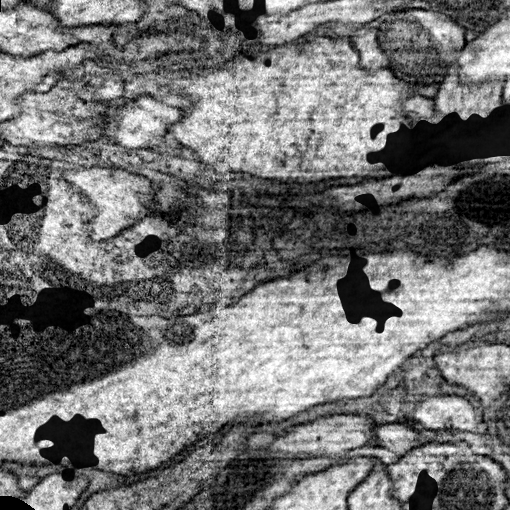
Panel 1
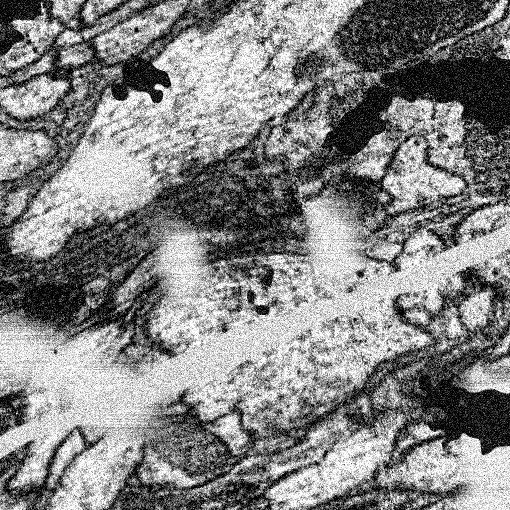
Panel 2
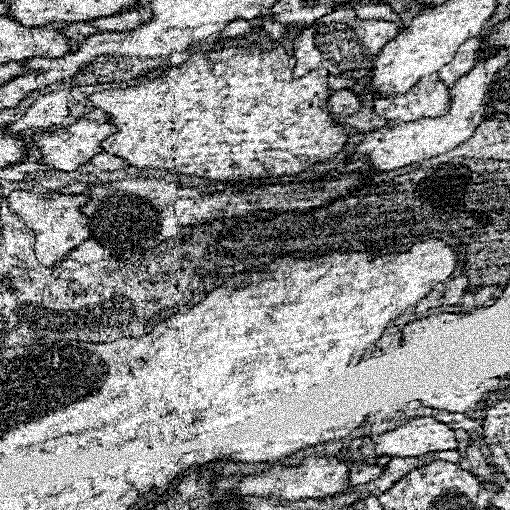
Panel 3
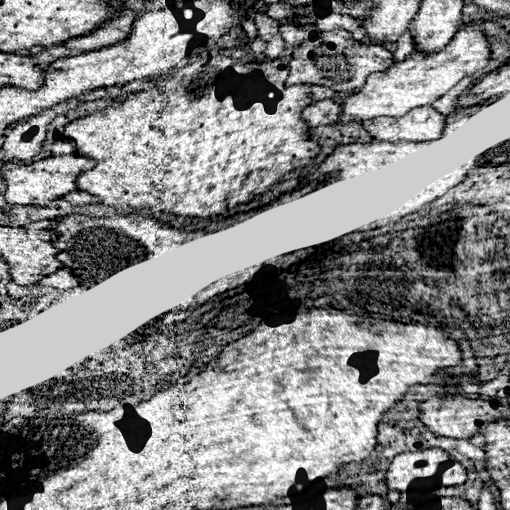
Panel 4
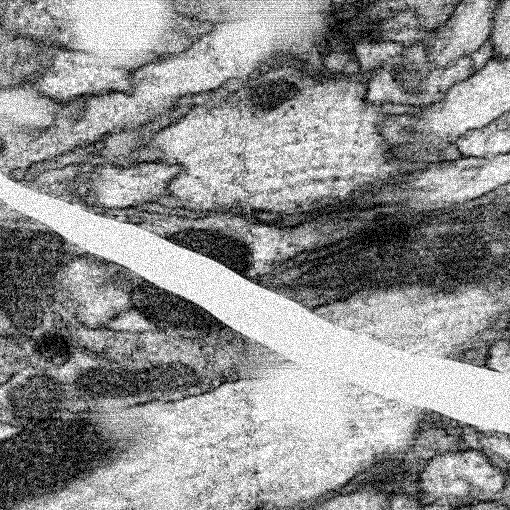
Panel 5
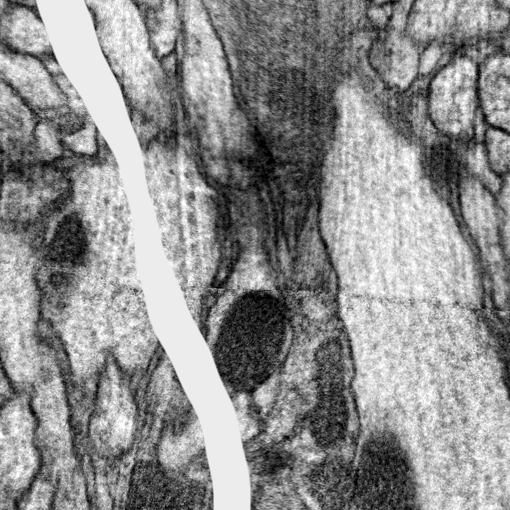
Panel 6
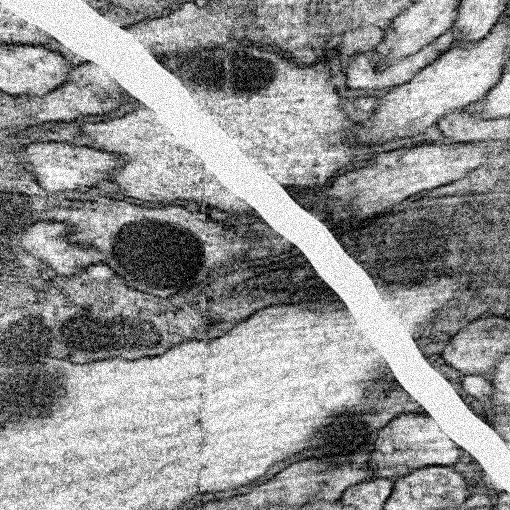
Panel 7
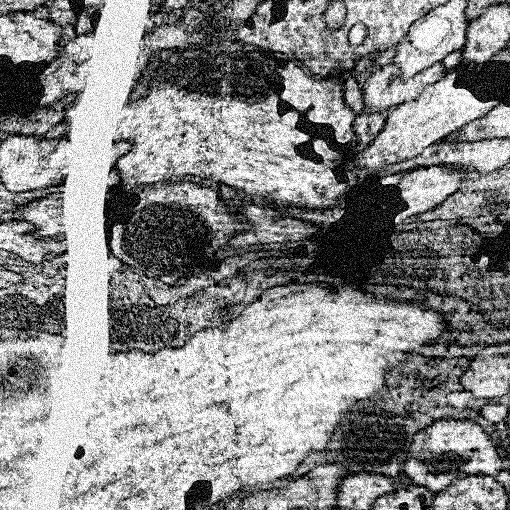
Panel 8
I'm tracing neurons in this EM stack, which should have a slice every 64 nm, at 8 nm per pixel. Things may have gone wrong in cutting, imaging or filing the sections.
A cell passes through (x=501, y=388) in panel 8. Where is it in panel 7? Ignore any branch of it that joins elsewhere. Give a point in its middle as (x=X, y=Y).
(x=476, y=348)

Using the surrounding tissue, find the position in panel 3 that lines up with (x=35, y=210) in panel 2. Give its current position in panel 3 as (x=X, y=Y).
(x=434, y=282)

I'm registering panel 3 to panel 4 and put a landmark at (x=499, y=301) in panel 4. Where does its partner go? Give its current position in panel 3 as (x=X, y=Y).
(x=497, y=223)

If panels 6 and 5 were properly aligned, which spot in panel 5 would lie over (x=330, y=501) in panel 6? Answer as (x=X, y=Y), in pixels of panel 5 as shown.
(x=23, y=396)

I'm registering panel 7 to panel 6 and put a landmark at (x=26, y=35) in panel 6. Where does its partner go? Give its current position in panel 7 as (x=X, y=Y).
(x=480, y=6)

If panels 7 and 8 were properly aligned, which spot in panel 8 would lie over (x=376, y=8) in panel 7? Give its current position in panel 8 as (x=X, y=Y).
(x=393, y=20)

